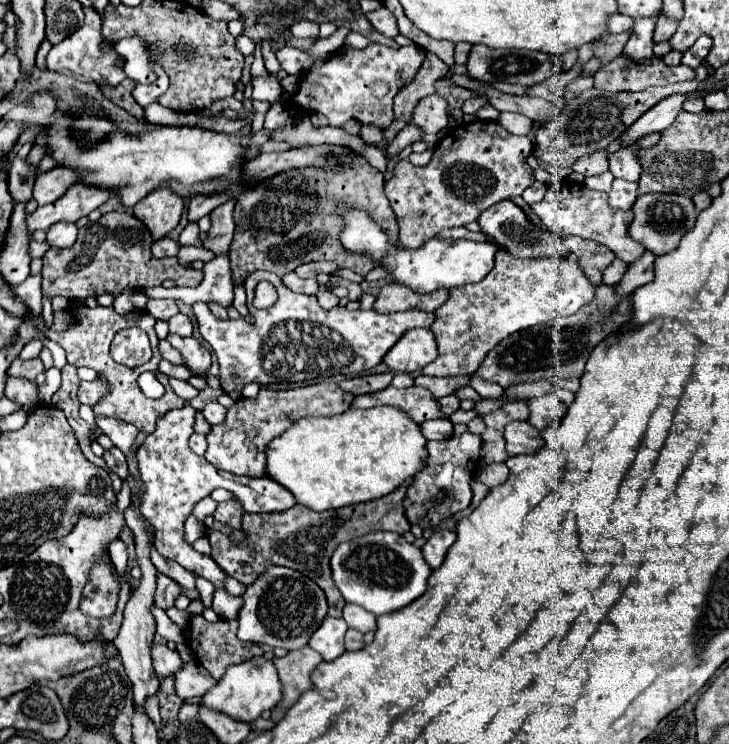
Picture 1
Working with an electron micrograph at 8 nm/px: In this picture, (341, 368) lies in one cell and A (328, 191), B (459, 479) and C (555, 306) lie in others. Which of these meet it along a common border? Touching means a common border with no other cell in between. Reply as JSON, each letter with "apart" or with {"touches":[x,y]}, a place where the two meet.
{"A":{"touches":[263,270]},"B":"apart","C":{"touches":[434,318]}}

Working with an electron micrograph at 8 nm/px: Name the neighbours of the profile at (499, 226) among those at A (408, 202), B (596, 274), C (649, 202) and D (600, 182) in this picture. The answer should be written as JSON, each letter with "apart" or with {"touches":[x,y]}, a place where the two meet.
{"A":{"touches":[490,206]},"B":{"touches":[567,247]},"C":"apart","D":"apart"}

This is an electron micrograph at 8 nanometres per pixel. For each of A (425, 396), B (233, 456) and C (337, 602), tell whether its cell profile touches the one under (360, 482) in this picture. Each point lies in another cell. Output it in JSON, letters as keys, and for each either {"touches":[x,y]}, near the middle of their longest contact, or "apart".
{"A":{"touches":[390,405]},"B":{"touches":[291,425]},"C":{"touches":[350,504]}}

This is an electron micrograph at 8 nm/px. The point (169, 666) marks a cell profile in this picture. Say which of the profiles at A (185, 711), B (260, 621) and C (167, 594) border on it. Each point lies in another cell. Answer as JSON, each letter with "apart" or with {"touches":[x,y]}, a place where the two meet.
{"A":"apart","B":"apart","C":"apart"}

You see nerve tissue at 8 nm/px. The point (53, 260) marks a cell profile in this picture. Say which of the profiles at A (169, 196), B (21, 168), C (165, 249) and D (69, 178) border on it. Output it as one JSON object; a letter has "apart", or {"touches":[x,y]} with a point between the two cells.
{"A":{"touches":[144,225]},"B":"apart","C":{"touches":[159,256]},"D":"apart"}

